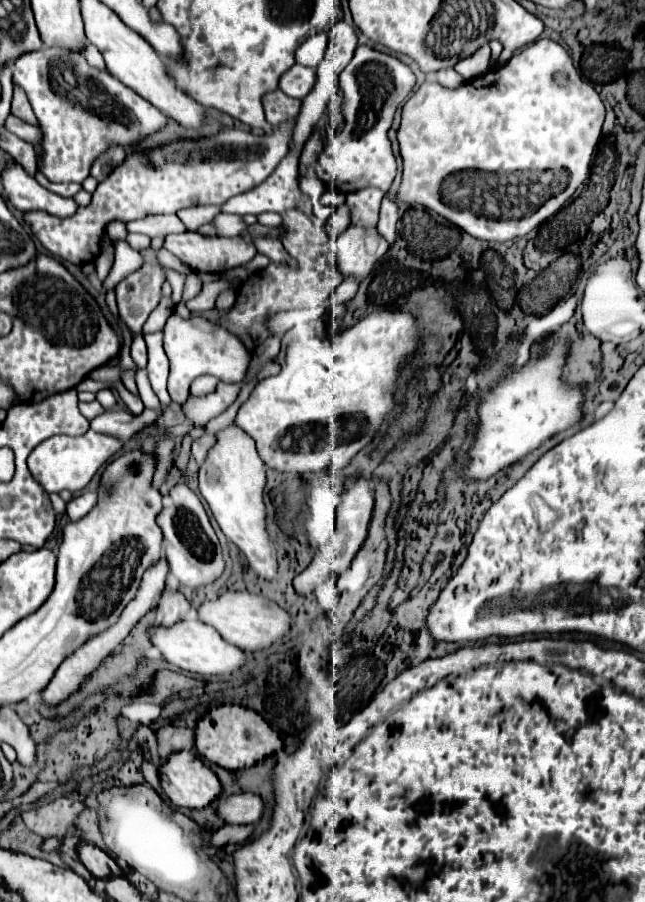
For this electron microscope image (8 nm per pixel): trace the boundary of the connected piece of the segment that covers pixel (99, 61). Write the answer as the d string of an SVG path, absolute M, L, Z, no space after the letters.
M85 44L83 52L85 52L85 58L89 60L89 64L93 64L97 68L103 68L103 58L101 58L101 54L97 52L97 48L93 44Z

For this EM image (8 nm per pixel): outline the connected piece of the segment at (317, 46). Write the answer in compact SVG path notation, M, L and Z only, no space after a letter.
M319 32L309 40L305 40L303 44L299 44L299 48L295 50L295 62L317 68L319 62L325 58L325 48L327 48L327 32Z

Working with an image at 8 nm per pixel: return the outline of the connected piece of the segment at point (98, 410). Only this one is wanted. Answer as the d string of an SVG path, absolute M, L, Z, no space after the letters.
M93 400L93 402L89 402L89 404L79 402L79 408L81 408L81 414L83 414L85 418L89 418L89 420L93 420L95 416L99 416L99 414L103 414L103 412L105 412L105 410L103 410L103 406L101 406L97 400Z

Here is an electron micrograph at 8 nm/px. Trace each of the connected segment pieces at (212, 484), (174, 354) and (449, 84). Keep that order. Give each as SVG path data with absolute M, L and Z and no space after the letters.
M235 426L221 430L217 434L217 444L209 450L205 464L199 468L199 492L207 500L223 534L247 556L251 570L259 578L273 582L277 580L277 558L275 544L265 522L265 486L265 462L261 460L253 438Z
M177 312L171 314L171 318L165 324L165 352L171 362L171 374L169 374L169 386L191 386L191 382L197 376L213 374L221 378L223 382L237 382L243 380L251 354L245 352L245 346L229 332L223 332L223 328L217 328L217 324L195 316L191 320L183 320Z
M439 70L437 74L435 74L435 78L437 78L437 82L441 84L441 86L445 86L445 88L459 88L461 84L465 84L465 80L459 76L459 72L455 72L455 70Z

